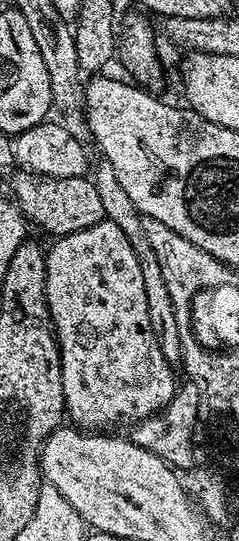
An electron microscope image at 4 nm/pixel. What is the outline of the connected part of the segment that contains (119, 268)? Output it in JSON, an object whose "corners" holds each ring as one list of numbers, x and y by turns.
{"corners":[[102,219,93,226,87,226,86,229,76,230,74,233,66,236,58,236,52,241,54,243,47,248,45,252,45,293,47,294,47,306,49,307,49,316,53,319,53,331,57,334,57,345,61,351,61,373,63,374,63,398,65,399,65,411,68,419,72,421,78,429,81,430,117,430,120,424,132,426,145,420,148,416,153,416,156,412,162,412,163,409,171,402,175,391,175,383,173,384,174,369,167,362,167,358,163,358,163,350,159,350,159,342,155,338,155,334,151,330,151,317,147,315,147,290,143,290,143,270,139,270,139,258,135,258,135,250,131,248,131,242,127,242,127,234,123,234,123,230,110,220]]}

